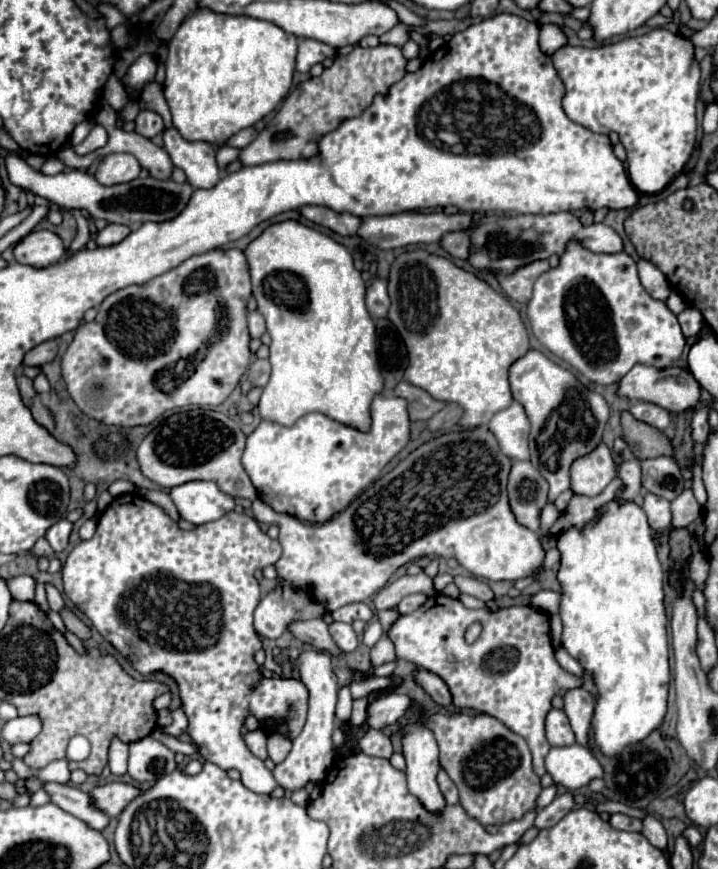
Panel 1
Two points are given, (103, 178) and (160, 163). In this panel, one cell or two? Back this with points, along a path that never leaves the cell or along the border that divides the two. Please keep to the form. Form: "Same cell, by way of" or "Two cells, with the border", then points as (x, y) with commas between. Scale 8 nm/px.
Two cells, with the border (99, 160), (111, 153), (130, 153), (137, 158), (142, 168)

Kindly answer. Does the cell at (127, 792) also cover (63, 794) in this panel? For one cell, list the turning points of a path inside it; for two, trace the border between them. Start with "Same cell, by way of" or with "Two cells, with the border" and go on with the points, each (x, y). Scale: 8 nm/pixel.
Two cells, with the border (89, 790), (95, 805), (105, 811), (112, 820)

